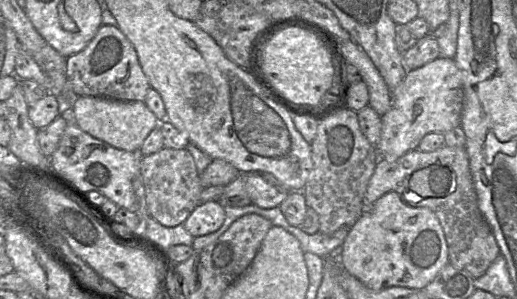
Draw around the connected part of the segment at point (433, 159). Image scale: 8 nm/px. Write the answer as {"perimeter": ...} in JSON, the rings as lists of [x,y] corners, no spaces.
{"perimeter":[[[443,147],[422,152],[408,151],[397,159],[379,157],[364,196],[364,212],[384,194],[394,191],[412,207],[427,207],[437,216],[447,241],[449,263],[463,269],[476,279],[485,274],[500,255],[490,225],[478,207],[469,157],[465,147]]]}

